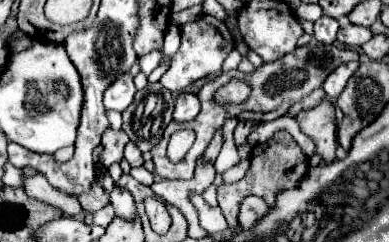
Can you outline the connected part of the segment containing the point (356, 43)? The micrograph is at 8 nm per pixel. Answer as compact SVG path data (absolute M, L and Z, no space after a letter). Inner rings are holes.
M347 24L345 28L339 28L339 34L337 34L337 40L345 46L351 46L351 48L359 48L371 38L373 38L373 34L369 28L355 26L355 24Z

